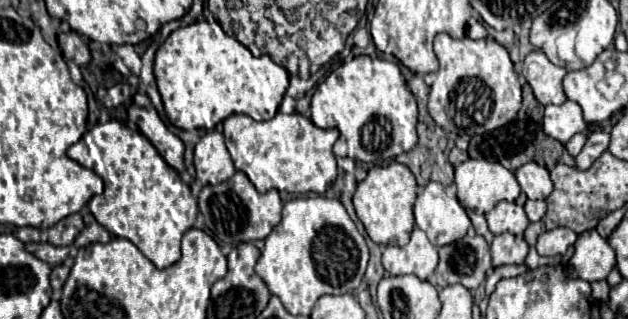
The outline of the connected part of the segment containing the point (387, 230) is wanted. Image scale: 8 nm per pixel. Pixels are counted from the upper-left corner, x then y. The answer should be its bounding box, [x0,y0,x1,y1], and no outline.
[352,162,418,246]

